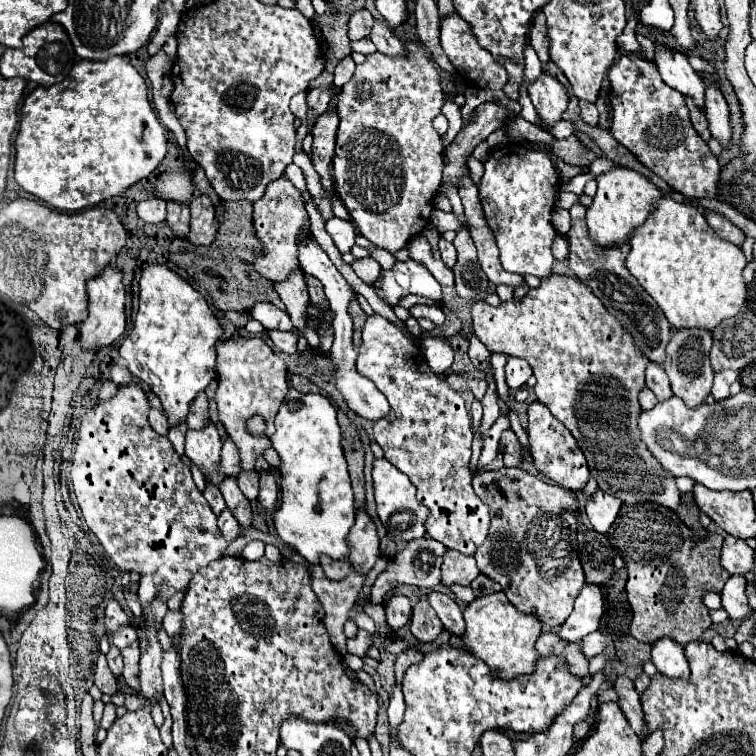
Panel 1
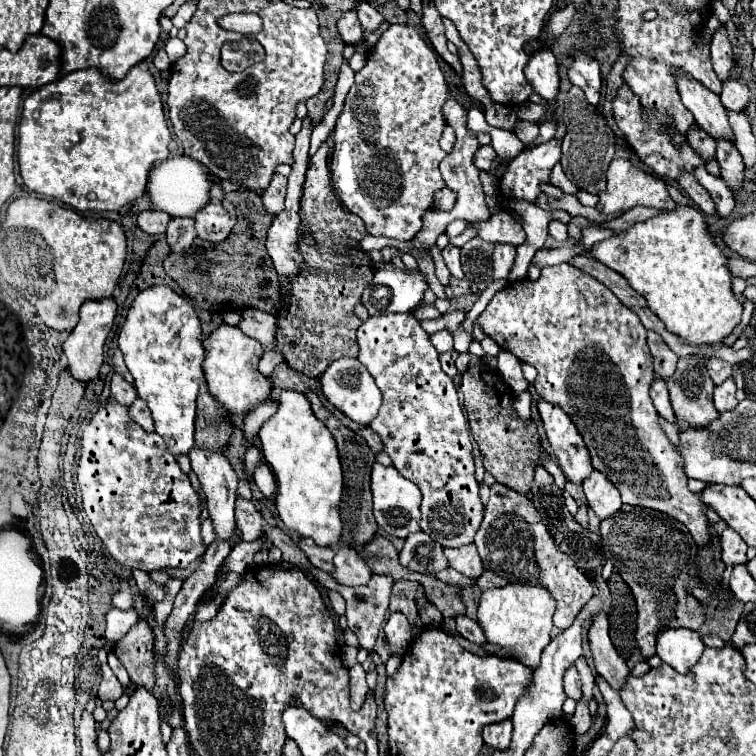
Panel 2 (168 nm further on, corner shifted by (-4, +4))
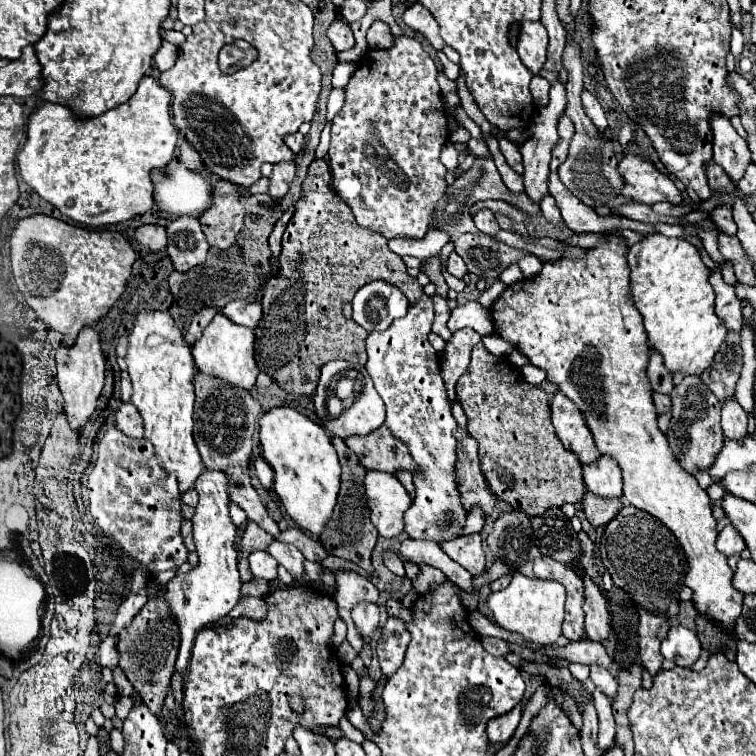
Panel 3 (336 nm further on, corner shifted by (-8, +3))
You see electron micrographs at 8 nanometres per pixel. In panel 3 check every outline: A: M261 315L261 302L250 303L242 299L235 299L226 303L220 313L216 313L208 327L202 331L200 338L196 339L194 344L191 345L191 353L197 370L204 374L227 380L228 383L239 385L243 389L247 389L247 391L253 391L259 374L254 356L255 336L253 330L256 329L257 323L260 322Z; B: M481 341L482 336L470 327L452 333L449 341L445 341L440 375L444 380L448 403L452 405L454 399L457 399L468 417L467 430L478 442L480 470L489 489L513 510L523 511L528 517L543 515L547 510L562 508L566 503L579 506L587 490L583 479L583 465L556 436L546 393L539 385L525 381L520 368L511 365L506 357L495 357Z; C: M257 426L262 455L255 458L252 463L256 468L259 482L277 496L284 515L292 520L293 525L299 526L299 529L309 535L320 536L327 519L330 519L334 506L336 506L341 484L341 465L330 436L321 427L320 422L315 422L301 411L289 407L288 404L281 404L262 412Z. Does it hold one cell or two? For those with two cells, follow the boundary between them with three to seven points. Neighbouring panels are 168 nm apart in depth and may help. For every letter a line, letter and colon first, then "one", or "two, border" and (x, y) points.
A: two, border (220, 312), (236, 322), (252, 330)
B: two, border (481, 342), (478, 342), (471, 349), (467, 367), (455, 383), (454, 392), (457, 398)
C: two, border (261, 455), (273, 472), (272, 490)

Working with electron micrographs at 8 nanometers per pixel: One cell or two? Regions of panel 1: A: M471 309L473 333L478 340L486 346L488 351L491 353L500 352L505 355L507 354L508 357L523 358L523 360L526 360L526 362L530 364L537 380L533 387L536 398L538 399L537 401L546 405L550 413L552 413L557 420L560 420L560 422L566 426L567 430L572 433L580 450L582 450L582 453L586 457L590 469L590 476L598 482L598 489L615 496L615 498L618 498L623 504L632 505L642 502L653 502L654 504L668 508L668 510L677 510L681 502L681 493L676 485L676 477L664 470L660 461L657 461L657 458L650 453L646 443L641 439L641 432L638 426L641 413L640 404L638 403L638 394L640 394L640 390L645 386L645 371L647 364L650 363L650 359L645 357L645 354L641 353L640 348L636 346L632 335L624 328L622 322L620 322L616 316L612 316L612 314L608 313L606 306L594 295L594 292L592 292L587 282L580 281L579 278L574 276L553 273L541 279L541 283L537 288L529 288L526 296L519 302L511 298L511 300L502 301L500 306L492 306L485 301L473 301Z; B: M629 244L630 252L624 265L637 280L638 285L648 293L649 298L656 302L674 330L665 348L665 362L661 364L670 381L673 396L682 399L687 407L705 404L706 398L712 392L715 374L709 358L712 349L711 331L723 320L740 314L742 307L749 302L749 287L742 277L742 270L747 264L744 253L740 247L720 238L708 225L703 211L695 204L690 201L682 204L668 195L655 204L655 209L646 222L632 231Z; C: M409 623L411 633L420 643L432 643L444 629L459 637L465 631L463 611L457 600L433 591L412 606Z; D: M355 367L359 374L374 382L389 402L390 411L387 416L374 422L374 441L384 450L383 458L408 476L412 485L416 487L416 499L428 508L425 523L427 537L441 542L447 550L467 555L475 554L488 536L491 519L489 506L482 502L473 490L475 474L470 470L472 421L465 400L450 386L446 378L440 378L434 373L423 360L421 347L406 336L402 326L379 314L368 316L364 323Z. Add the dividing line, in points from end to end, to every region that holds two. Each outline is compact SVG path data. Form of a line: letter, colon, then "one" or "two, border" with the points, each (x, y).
A: one
B: two, border (674, 330), (679, 328), (701, 328), (710, 331)
C: two, border (427, 597), (429, 605), (444, 628)
D: one

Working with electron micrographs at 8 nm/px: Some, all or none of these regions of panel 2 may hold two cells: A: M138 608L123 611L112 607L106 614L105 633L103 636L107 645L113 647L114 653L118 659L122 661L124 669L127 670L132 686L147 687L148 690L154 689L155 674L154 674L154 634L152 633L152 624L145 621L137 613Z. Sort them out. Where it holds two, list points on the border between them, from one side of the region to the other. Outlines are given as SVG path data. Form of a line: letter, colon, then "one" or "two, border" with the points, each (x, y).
A: two, border (140, 617), (127, 632), (112, 646)

